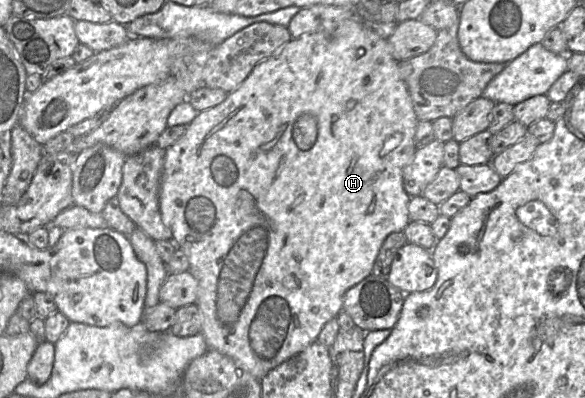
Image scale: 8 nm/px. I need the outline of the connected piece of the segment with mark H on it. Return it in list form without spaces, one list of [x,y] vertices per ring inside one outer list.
[[[354,16],[342,21],[333,32],[316,32],[303,34],[299,38],[292,38],[277,53],[257,64],[247,79],[234,91],[228,93],[227,98],[220,104],[199,112],[194,120],[187,126],[186,132],[173,145],[168,147],[165,154],[163,174],[160,183],[159,206],[163,223],[171,230],[172,239],[176,249],[181,249],[189,260],[189,272],[198,282],[198,296],[195,304],[198,306],[202,317],[201,334],[207,348],[215,350],[233,359],[244,370],[249,371],[255,378],[262,380],[272,369],[288,359],[294,357],[307,346],[316,341],[322,327],[343,310],[343,297],[345,292],[364,278],[372,274],[373,264],[386,237],[393,233],[403,231],[410,222],[408,204],[411,197],[404,189],[403,169],[412,160],[417,148],[415,133],[419,119],[413,108],[412,100],[405,83],[400,77],[398,61],[393,57],[391,47],[385,35],[365,24]]]

